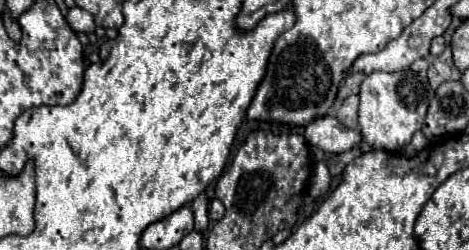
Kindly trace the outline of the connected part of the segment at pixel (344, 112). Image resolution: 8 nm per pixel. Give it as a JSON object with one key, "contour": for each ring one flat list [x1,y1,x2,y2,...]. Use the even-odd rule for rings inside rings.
{"contour":[[352,94,348,96,342,106,338,108,336,112,336,118,346,124,346,128,352,128,352,130,358,130,358,104,360,104,360,96,358,94]]}

